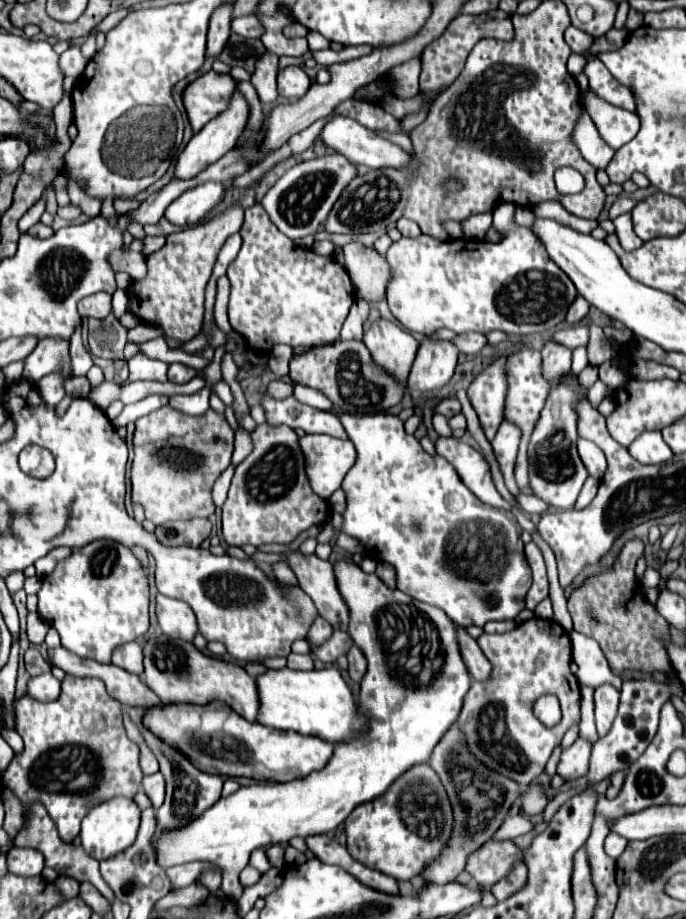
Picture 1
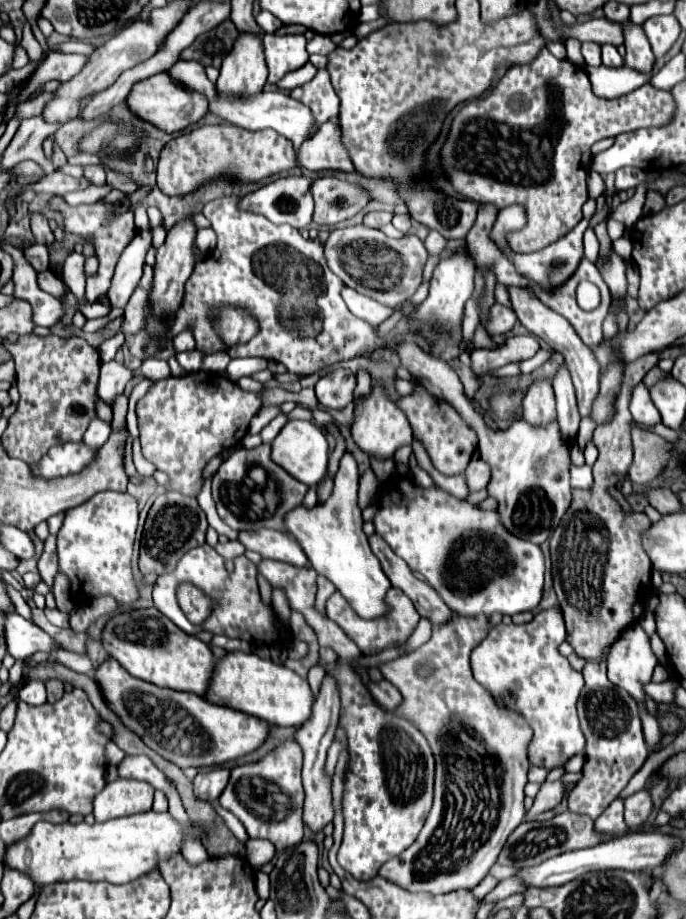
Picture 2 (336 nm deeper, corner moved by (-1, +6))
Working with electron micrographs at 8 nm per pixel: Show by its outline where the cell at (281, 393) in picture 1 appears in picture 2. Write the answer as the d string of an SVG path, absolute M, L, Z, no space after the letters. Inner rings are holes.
M193 371L183 377L167 377L155 381L145 397L137 401L137 419L141 431L141 449L147 461L151 461L159 471L169 475L169 491L179 491L183 495L197 497L203 487L201 471L207 461L231 445L239 443L247 435L249 421L261 409L261 393L243 391L235 381L213 371Z

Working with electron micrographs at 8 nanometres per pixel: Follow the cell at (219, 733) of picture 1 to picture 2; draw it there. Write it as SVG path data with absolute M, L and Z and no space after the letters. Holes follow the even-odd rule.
M105 659L97 667L95 681L99 683L103 697L107 689L107 705L121 723L137 733L147 747L181 769L201 769L237 761L253 753L269 735L269 725L253 715L213 705L205 697L193 693L181 693L141 681L129 675L115 659Z

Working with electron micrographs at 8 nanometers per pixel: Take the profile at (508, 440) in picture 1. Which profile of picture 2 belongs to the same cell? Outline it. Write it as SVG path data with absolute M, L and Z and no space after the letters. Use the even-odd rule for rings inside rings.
M473 459L465 471L465 483L469 487L469 493L475 493L475 491L481 491L487 487L491 479L491 473L489 473L489 465L483 461L483 459Z

